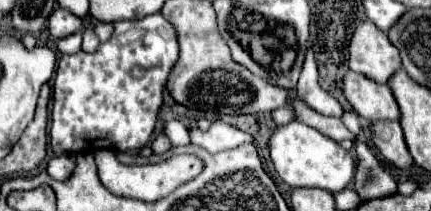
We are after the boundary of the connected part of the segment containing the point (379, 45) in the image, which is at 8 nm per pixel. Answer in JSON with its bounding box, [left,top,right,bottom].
[349,21,401,83]

